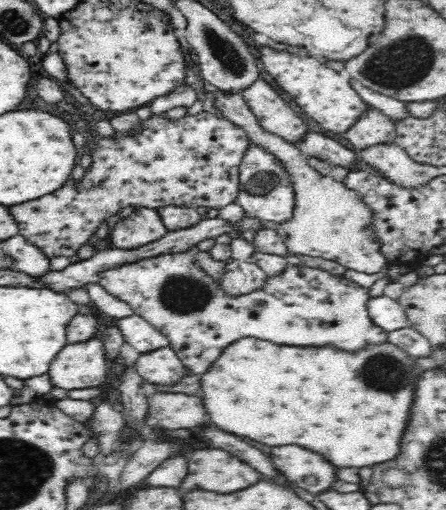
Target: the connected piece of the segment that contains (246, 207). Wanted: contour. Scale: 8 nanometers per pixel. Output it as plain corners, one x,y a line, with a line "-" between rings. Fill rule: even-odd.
279,182
269,194
247,194
240,190
236,203
242,206
246,216
266,220
272,225
289,220
293,212
294,188
292,182

